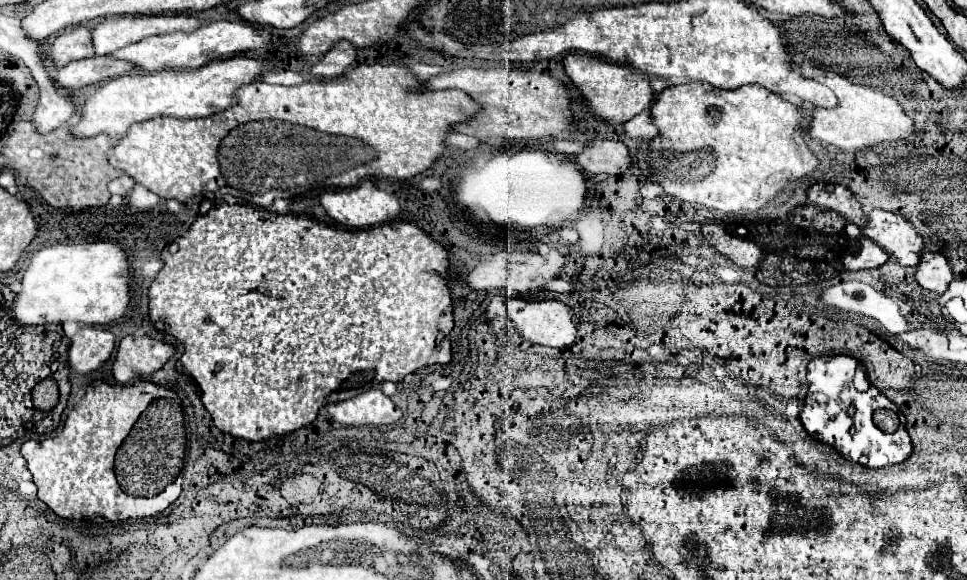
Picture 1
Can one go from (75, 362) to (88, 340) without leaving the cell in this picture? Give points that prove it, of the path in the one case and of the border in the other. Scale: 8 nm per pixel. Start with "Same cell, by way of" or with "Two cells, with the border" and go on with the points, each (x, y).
Same cell, by way of (77, 350)

